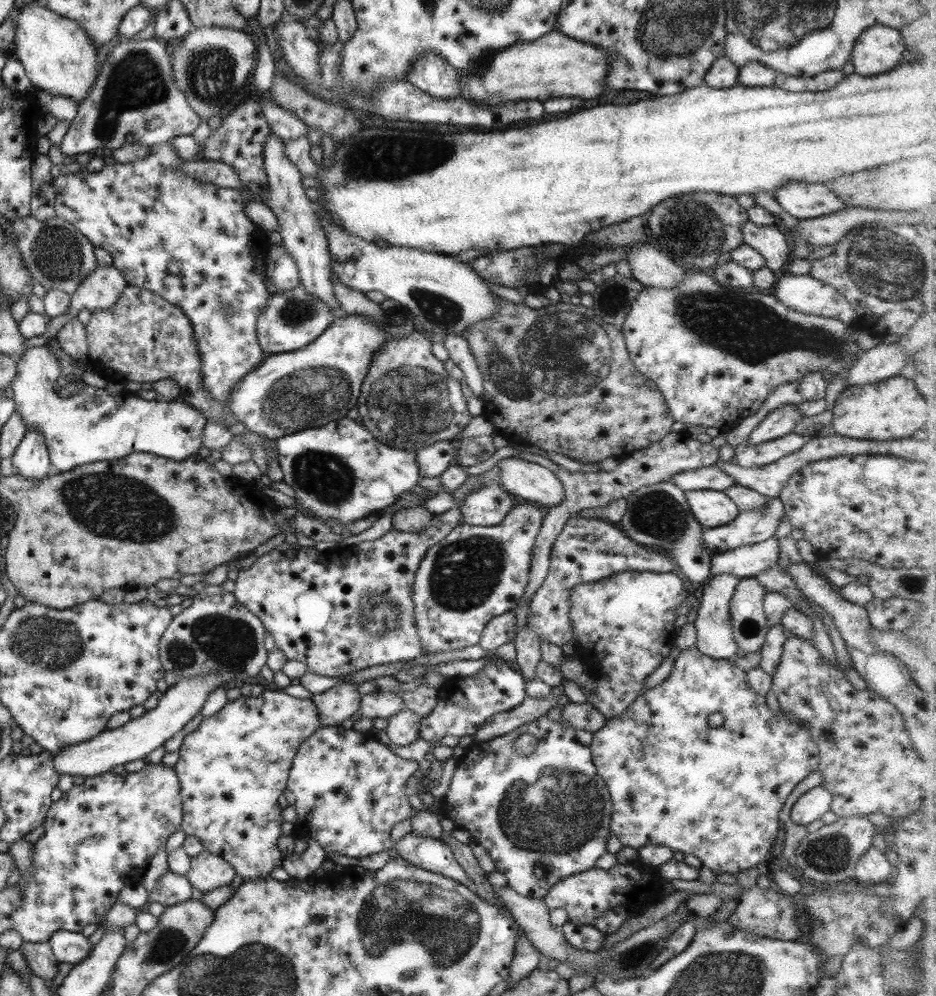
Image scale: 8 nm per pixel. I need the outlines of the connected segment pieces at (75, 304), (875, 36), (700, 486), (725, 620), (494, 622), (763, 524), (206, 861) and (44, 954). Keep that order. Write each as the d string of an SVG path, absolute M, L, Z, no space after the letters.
M112 265L108 267L98 266L91 274L82 279L81 284L70 295L67 312L51 318L42 335L25 339L27 344L23 342L23 345L26 348L44 345L48 338L55 337L54 334L69 320L75 318L79 310L83 310L83 308L90 313L94 310L107 310L115 304L121 291L127 285L121 273Z
M885 25L866 28L850 54L854 74L869 77L887 73L907 58L899 30Z
M717 465L677 472L670 480L675 486L678 486L683 492L692 490L727 490L728 486L734 485L734 480Z
M731 574L710 575L709 581L703 585L701 601L695 610L696 617L692 623L696 628L696 641L693 648L713 660L728 661L729 657L733 657L737 652L735 641L731 636L729 616L729 600L735 592L737 582L739 578Z
M513 611L494 616L489 622L485 623L478 638L479 647L484 650L486 657L493 657L495 649L500 644L513 640L513 628L515 615Z
M769 498L765 506L760 510L743 510L739 511L738 515L732 520L730 524L724 526L717 526L714 528L701 530L701 541L703 541L703 548L707 551L709 557L732 550L733 548L753 545L765 541L773 537L779 522L781 522L781 515L784 514L783 504L775 498Z
M203 850L190 859L190 867L184 877L195 890L204 893L228 886L235 878L235 873L233 867L223 858Z
M47 941L36 943L22 942L19 950L26 965L35 976L45 980L52 979L57 973L58 962L55 960Z

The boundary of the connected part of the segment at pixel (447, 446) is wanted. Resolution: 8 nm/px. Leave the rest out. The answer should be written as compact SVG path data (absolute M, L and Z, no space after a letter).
M437 441L416 453L418 473L423 478L439 478L457 454L457 441Z

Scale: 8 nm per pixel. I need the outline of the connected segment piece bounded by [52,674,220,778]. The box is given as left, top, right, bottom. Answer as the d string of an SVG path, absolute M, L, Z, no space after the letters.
M198 675L195 678L178 680L167 687L158 698L155 708L146 710L136 718L130 718L123 726L100 732L97 736L79 744L66 746L52 755L53 768L60 775L92 777L105 771L111 771L118 764L124 765L135 759L141 759L146 754L161 747L175 732L197 714L207 694L220 686L219 677L213 675Z

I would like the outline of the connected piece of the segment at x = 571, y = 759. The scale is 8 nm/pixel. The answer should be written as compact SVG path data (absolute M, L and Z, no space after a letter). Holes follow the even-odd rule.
M541 715L527 722L527 724L522 724L518 726L518 728L514 728L511 732L504 734L502 737L495 737L489 739L487 742L468 746L464 750L463 755L457 760L459 765L452 774L448 791L439 801L441 814L449 818L455 827L462 827L467 830L470 840L475 844L479 844L479 846L483 846L487 851L487 854L489 854L494 862L495 871L506 878L507 887L527 898L542 899L545 893L559 881L560 878L589 870L589 868L594 866L595 861L606 851L605 843L611 835L610 816L612 813L612 806L607 787L603 779L596 773L596 768L591 760L590 742L592 739L592 732L575 727L564 728L559 725L558 721L559 718L554 715ZM526 732L532 734L537 739L537 746L530 754L517 754L512 746L513 739L517 738L517 735L525 734Z

